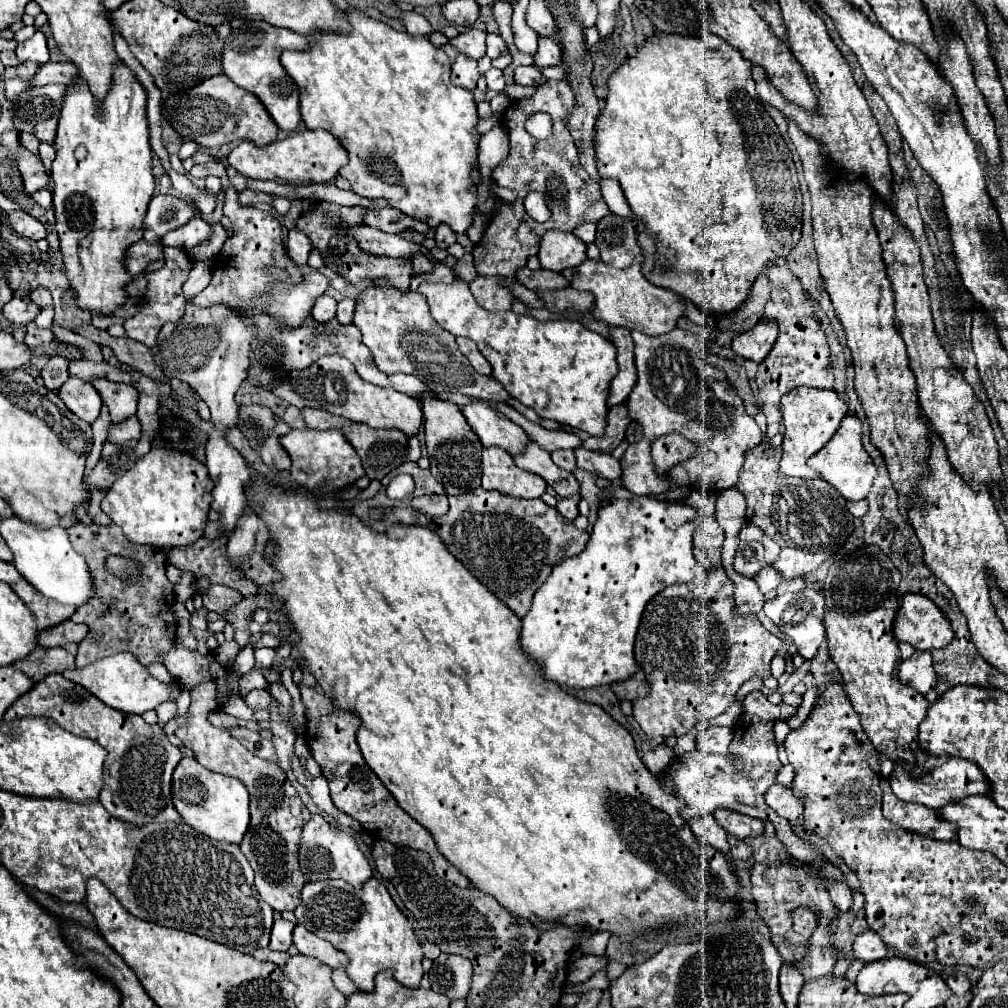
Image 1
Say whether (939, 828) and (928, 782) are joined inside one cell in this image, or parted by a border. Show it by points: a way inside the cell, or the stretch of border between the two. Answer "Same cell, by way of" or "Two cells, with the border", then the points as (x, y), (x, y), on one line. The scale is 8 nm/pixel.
Two cells, with the border (889, 780), (893, 793), (899, 799), (901, 799), (901, 801), (925, 805), (925, 807), (930, 807), (931, 809), (934, 809), (938, 812)

